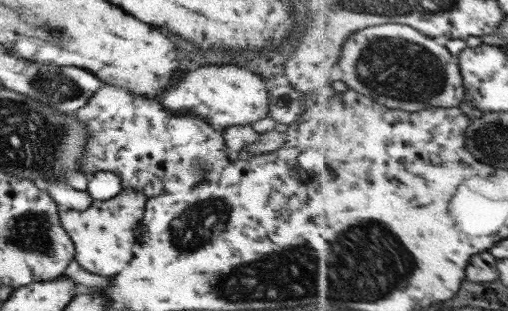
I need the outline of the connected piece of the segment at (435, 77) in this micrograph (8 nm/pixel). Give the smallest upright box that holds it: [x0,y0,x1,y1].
[337,23,465,112]

